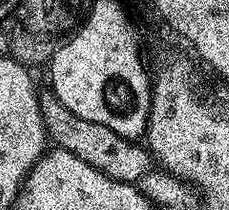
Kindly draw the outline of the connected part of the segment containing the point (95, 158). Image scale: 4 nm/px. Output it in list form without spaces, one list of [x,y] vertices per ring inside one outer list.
[[[42,91],[39,99],[45,135],[56,147],[75,154],[75,158],[87,162],[87,166],[95,166],[95,170],[107,174],[107,178],[124,184],[136,185],[151,171],[151,153],[148,147],[107,130],[107,126],[99,126],[95,122],[87,122],[87,118],[79,118],[79,114],[67,110],[67,106],[63,106],[63,102],[59,102],[52,91]]]

